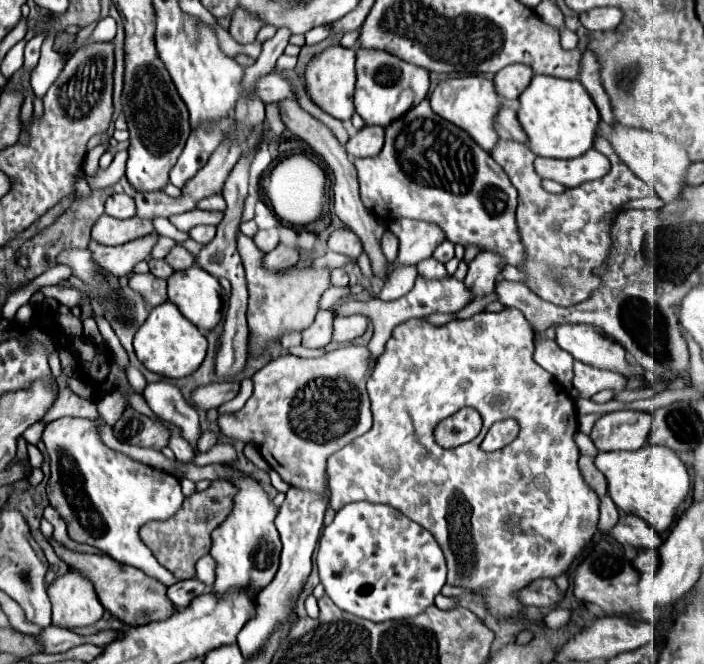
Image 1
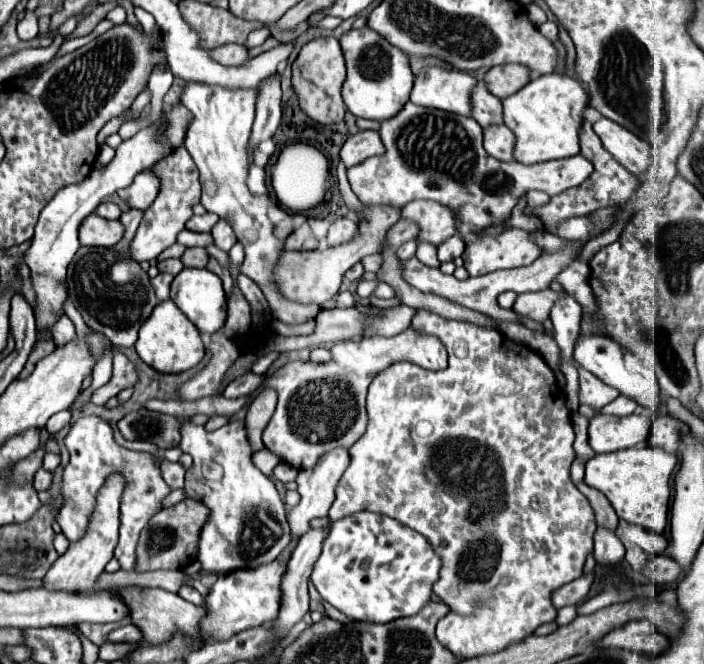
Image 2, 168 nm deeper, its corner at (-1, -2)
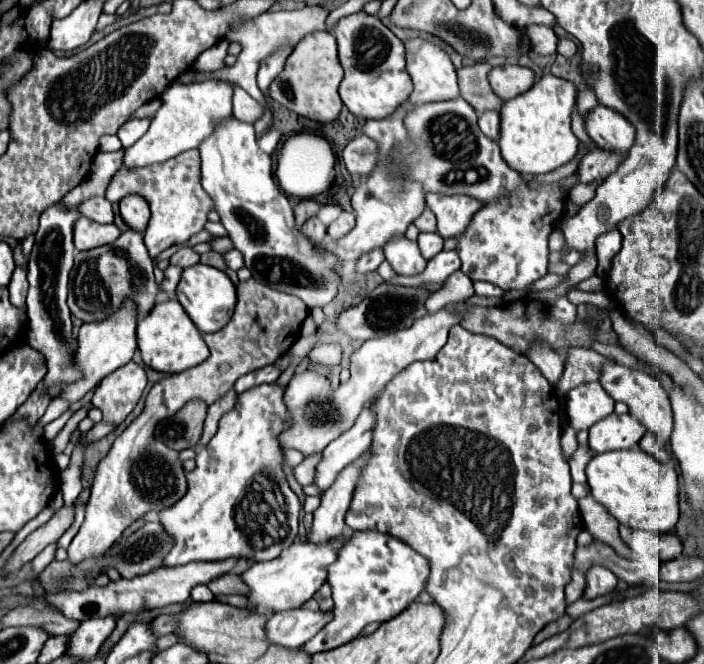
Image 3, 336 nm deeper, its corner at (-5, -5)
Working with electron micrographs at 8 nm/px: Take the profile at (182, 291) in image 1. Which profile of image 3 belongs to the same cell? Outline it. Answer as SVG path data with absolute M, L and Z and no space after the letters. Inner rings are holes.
M197 263L189 269L183 269L181 281L177 285L177 299L183 305L183 309L187 311L187 315L191 317L191 321L205 335L205 333L221 331L231 321L237 297L235 297L235 285L223 271Z

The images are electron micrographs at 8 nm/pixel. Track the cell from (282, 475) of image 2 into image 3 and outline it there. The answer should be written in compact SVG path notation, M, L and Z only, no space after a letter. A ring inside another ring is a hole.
M311 455L311 457L305 457L303 463L299 463L295 469L293 469L293 475L297 479L299 485L309 485L313 483L313 471L315 471L315 465L317 465L317 459L321 459L321 455Z

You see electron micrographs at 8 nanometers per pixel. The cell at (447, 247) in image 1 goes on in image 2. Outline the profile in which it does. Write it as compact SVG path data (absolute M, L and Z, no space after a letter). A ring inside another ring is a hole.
M451 236L449 240L441 242L437 248L439 262L453 262L455 258L459 258L463 254L463 248L465 248L465 242L459 236Z

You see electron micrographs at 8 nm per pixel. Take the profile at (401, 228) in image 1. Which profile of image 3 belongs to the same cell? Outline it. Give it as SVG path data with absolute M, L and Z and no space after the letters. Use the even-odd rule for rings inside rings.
M429 193L427 209L431 209L437 217L437 233L443 239L449 239L449 237L461 235L469 227L473 215L481 209L481 203L477 203L475 199L469 199L465 195L447 197L447 195Z

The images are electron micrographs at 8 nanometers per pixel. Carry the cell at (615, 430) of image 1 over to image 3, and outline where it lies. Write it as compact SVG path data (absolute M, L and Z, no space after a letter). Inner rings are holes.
M609 415L589 429L589 447L595 453L607 453L617 449L635 449L647 429L643 423L627 415Z

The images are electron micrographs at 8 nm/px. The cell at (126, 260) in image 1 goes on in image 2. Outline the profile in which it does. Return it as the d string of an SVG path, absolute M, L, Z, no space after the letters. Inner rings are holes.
M179 146L169 156L165 156L157 164L153 164L151 170L159 176L161 186L159 186L159 194L157 194L155 202L145 210L141 226L131 242L131 256L137 262L143 262L143 260L149 262L149 260L157 258L165 248L175 244L177 234L181 230L185 230L185 222L193 216L193 206L199 204L199 198L201 198L199 172L185 146Z

